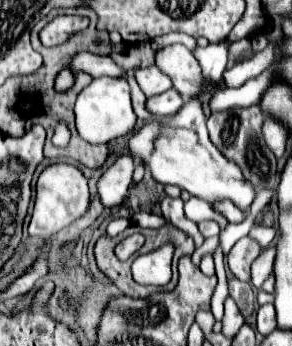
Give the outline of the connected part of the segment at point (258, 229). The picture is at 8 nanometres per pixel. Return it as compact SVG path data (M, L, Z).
M254 226L248 234L252 240L256 240L262 248L268 248L276 236L276 228L272 226Z

